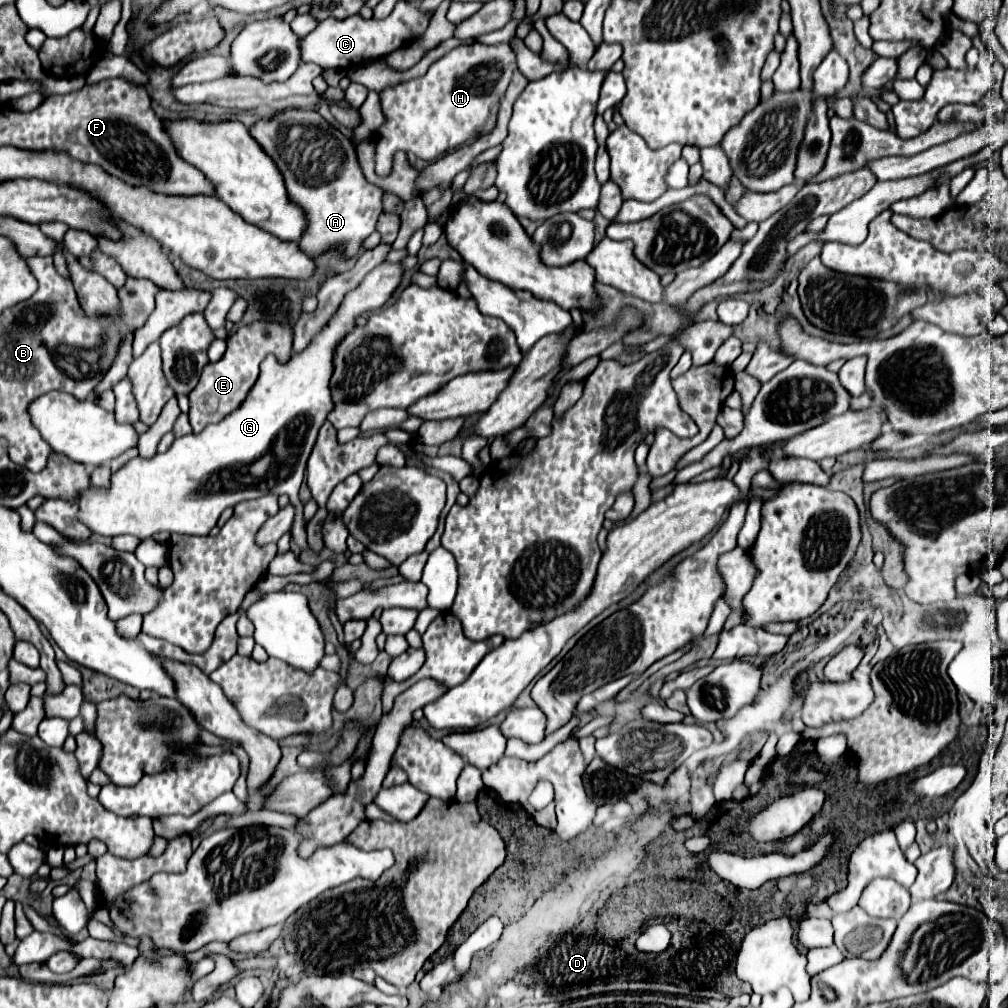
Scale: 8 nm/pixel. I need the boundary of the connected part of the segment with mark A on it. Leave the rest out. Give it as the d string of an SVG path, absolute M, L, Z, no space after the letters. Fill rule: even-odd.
M286 108L282 110L282 114L270 120L256 120L250 126L250 134L252 138L256 134L256 140L260 140L262 150L274 160L276 168L280 170L286 182L288 198L296 202L296 206L300 206L306 216L308 224L302 234L304 238L300 238L300 248L308 256L318 256L328 248L342 248L348 258L354 256L362 246L364 238L374 232L376 220L382 212L382 190L366 180L356 156L354 142L348 136L344 136L340 130L336 128L332 130L332 126L316 110L308 110L308 108Z

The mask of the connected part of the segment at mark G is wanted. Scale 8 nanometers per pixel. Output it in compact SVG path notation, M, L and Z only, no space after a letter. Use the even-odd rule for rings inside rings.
M380 264L376 270L368 272L368 276L354 288L350 294L344 296L338 310L332 314L328 324L312 338L312 342L302 350L294 352L288 362L276 362L276 356L266 356L260 364L260 376L256 384L250 388L244 402L232 410L224 420L216 424L208 424L200 434L188 434L176 438L174 444L164 454L154 454L152 458L136 456L126 462L118 472L112 472L108 488L90 486L82 490L76 498L78 512L76 518L84 522L92 532L102 536L120 536L132 534L140 540L150 538L158 532L176 532L176 534L192 534L192 536L206 536L212 526L216 526L220 514L228 506L236 506L242 500L260 498L264 494L288 494L290 502L300 502L298 490L304 480L306 460L312 452L316 442L318 430L324 424L326 416L334 408L332 392L330 392L330 378L334 372L334 352L336 346L356 328L356 318L364 312L372 312L382 308L392 292L398 288L402 280L402 266L396 264ZM256 460L268 460L268 480L252 480L250 466Z

